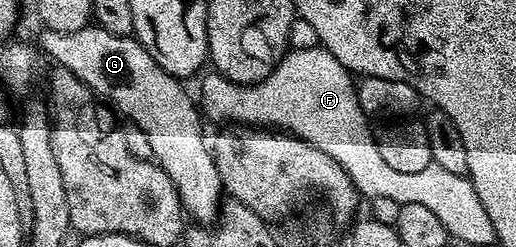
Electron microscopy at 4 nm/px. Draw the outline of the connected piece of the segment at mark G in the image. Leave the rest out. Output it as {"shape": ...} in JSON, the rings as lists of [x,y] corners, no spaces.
{"shape":[[[98,27],[68,33],[43,29],[40,34],[38,48],[43,48],[56,66],[68,69],[100,98],[108,97],[103,99],[112,106],[115,104],[130,124],[145,131],[149,147],[153,147],[153,158],[175,184],[186,216],[210,226],[218,218],[225,190],[215,166],[212,146],[208,138],[207,141],[203,138],[204,118],[192,94],[191,97],[187,94],[183,86],[186,84],[162,69],[134,36],[118,37]]]}

